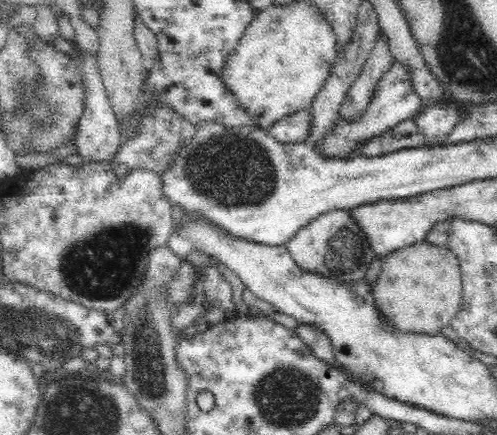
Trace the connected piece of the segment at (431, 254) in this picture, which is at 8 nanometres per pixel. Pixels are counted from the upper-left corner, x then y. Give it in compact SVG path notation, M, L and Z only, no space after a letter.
M424 240L389 252L382 258L381 271L372 282L372 296L378 313L398 331L434 336L441 334L440 330L451 324L462 304L462 279L458 259L447 245L442 247Z

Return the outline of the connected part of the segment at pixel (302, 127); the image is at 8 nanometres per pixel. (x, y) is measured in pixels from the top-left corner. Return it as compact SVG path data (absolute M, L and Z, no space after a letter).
M310 107L289 114L285 118L277 119L277 122L272 124L272 127L267 128L266 131L280 143L302 143L312 128L310 125L312 115L308 110Z

